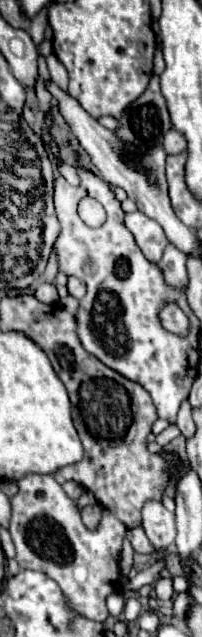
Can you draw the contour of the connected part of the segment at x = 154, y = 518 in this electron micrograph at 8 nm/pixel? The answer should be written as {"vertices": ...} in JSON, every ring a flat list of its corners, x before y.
{"vertices":[[147,502,143,506,143,530,157,552,163,552,175,542,175,514,167,512,161,502]]}

